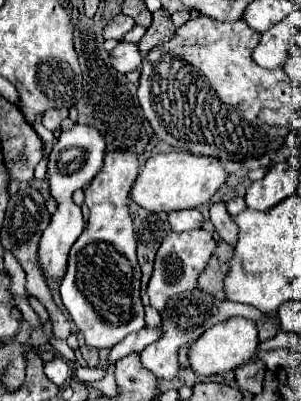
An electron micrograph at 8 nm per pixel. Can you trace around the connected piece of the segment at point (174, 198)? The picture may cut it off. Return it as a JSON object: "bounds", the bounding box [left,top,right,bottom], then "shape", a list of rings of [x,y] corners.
{"bounds":[130,151,230,213],"shape":[[[170,151],[170,153],[152,155],[152,159],[146,161],[138,179],[132,185],[130,195],[140,207],[152,213],[192,209],[192,207],[210,203],[212,195],[228,181],[228,177],[230,173],[222,167],[218,159],[204,157],[204,155],[200,157],[194,153],[184,153],[184,151]]]}

